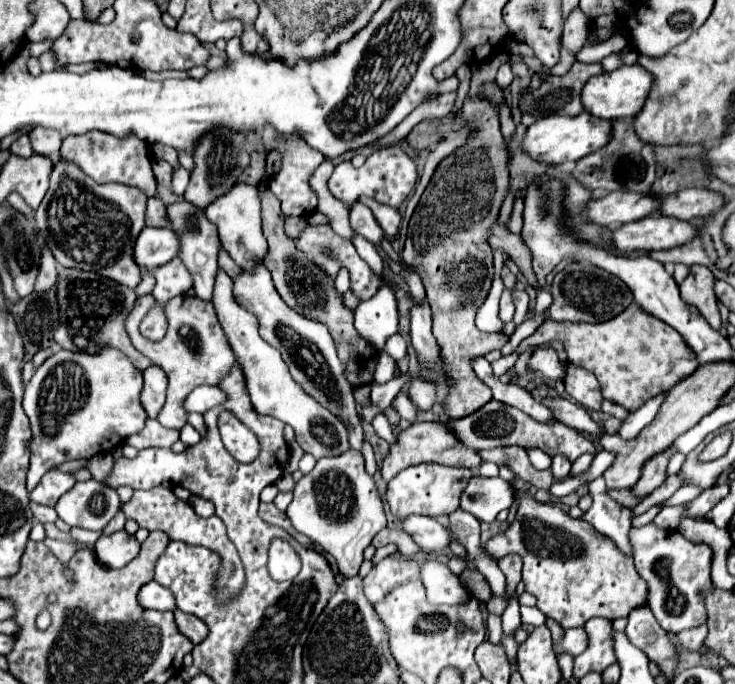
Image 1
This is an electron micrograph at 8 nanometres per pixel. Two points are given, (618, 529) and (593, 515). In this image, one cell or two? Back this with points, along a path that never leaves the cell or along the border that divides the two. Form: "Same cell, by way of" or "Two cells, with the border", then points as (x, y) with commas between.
Same cell, by way of (605, 519)

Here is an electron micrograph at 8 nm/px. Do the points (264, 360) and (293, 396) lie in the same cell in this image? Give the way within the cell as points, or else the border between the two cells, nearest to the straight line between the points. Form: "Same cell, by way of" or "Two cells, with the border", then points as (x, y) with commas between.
Same cell, by way of (275, 379)

